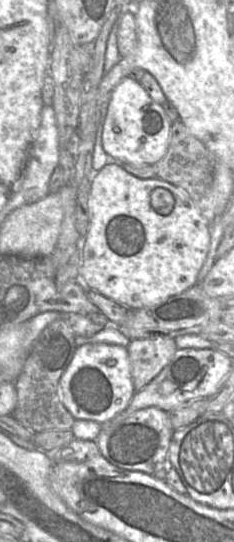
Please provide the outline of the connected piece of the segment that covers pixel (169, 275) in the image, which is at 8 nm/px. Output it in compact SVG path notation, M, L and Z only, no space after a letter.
M114 163L106 165L94 176L91 183L88 207L90 211L90 225L83 241L83 261L80 267L81 283L88 290L94 290L103 296L134 310L157 305L197 284L198 273L209 252L210 222L203 216L199 207L183 188L159 178L143 179L136 177L127 172L122 166Z

